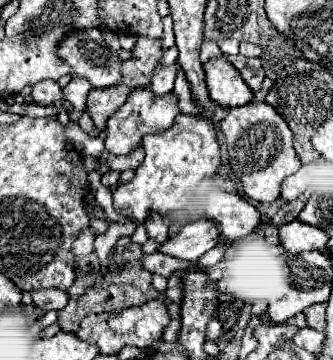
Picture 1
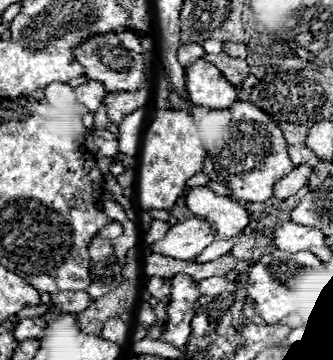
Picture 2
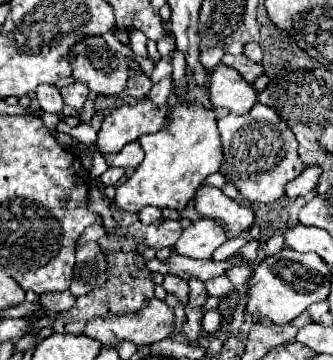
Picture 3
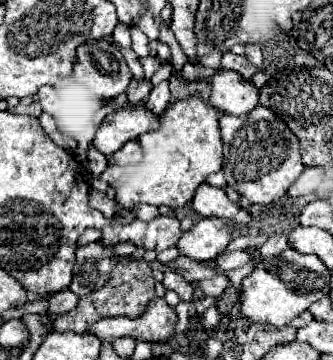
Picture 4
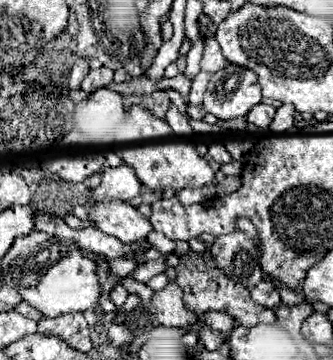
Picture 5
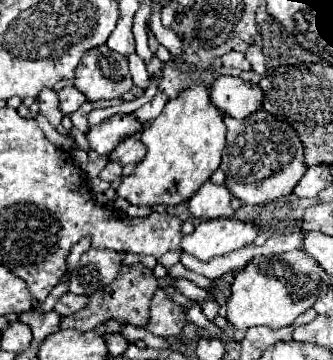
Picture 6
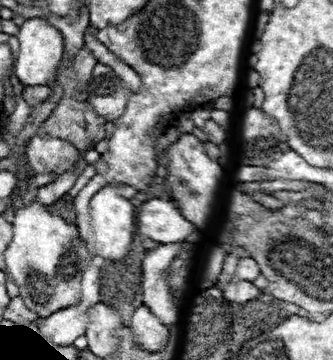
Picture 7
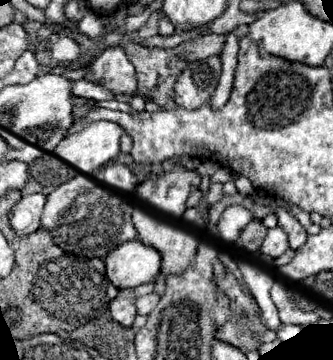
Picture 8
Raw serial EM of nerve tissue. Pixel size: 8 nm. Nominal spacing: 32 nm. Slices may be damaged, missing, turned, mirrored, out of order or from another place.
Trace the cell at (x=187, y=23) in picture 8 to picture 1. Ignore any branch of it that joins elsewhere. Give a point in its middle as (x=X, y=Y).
(x=66, y=355)

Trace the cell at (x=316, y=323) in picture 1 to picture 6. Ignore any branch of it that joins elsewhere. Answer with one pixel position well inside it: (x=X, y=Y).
(x=328, y=307)

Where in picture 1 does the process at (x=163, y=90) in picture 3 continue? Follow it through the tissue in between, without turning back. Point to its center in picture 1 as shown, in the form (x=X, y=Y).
(x=163, y=83)

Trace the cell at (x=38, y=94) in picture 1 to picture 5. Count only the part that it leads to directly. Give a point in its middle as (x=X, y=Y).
(x=282, y=122)

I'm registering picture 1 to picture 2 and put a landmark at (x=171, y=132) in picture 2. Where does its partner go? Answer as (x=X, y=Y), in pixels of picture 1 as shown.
(x=191, y=133)

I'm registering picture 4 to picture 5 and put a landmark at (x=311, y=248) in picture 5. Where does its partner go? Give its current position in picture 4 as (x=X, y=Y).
(x=19, y=264)

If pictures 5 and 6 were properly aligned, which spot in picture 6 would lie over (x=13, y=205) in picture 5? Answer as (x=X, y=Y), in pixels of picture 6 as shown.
(x=317, y=228)

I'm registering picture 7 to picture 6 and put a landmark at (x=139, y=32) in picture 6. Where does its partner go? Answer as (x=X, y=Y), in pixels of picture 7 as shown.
(x=302, y=185)

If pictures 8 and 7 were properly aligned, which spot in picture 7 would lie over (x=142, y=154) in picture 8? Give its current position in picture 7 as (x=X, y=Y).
(x=141, y=179)

